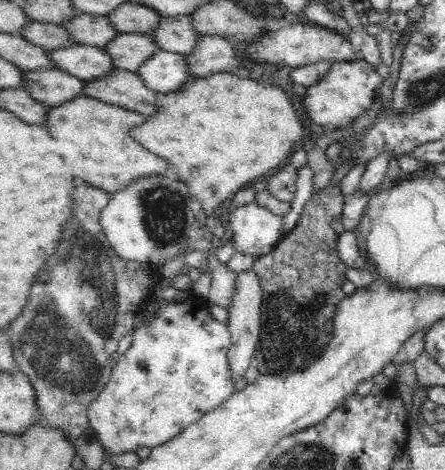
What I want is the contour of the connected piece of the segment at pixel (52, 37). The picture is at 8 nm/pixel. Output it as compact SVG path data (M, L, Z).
M33 22L19 32L25 40L48 51L71 47L74 43L61 24Z

